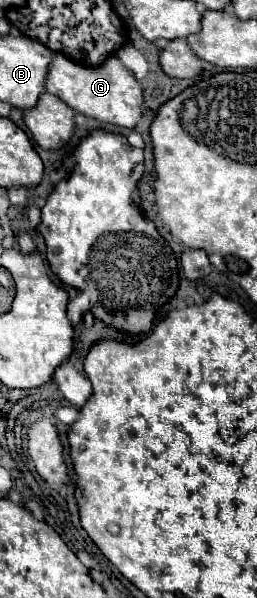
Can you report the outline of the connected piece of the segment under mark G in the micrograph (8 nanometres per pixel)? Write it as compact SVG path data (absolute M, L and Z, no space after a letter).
M54 53L52 69L48 69L48 81L44 81L44 87L48 93L60 97L74 111L80 111L86 117L116 123L122 127L134 127L144 109L140 83L114 55L110 55L98 67L86 67L86 65L74 63L62 53Z

